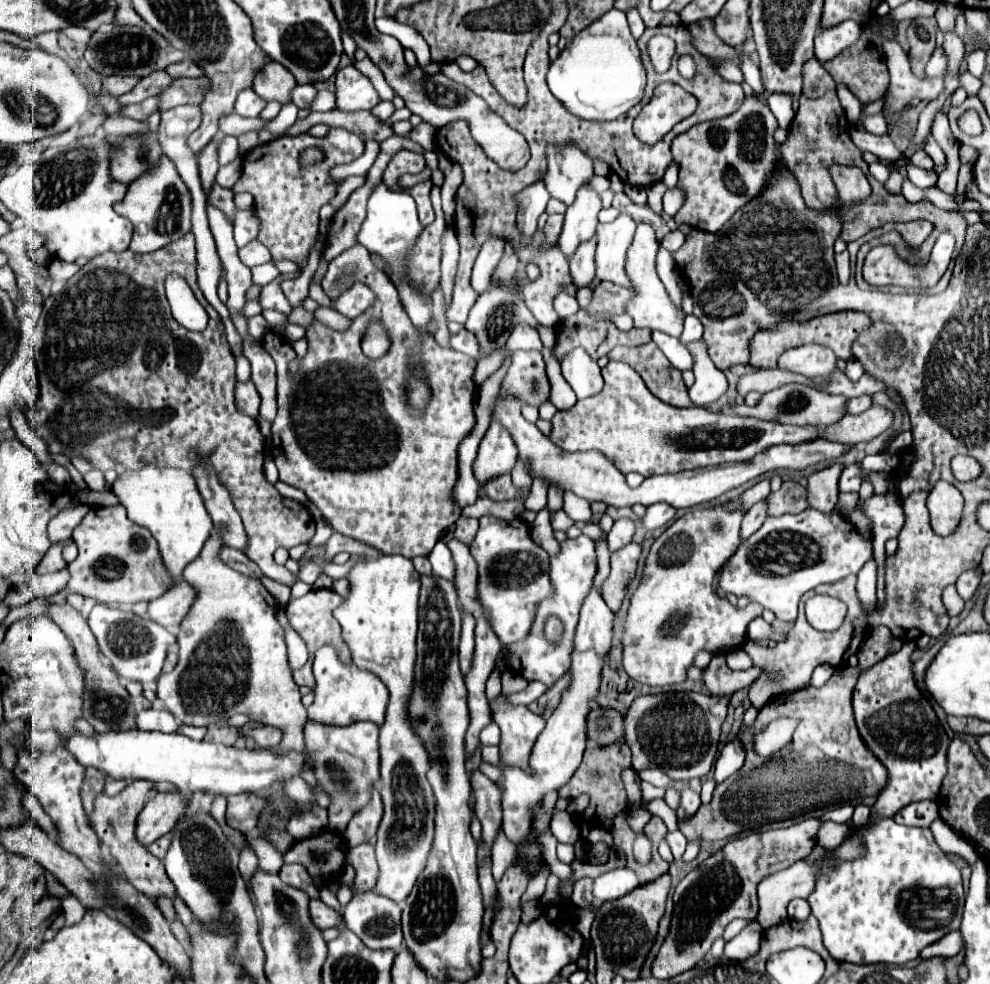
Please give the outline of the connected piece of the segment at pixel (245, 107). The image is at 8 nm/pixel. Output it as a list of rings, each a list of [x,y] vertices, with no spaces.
[[[249,88],[249,90],[243,90],[243,92],[237,96],[235,112],[237,112],[239,116],[257,118],[263,108],[265,108],[265,100],[261,100],[251,88]]]

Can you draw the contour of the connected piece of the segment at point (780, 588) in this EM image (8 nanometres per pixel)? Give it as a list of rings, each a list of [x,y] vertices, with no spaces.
[[[807,508],[801,514],[767,518],[723,566],[719,586],[725,592],[747,596],[751,602],[761,604],[771,610],[777,620],[795,622],[797,604],[805,592],[819,584],[833,584],[849,574],[857,574],[871,556],[871,542],[865,542],[839,512],[825,516]]]

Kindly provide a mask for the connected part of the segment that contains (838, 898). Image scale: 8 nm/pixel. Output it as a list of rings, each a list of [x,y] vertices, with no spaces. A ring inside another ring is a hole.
[[[877,818],[867,830],[859,830],[863,842],[863,854],[855,860],[841,860],[833,850],[815,846],[805,858],[815,868],[815,888],[807,902],[811,914],[819,920],[823,932],[823,944],[829,954],[839,962],[851,964],[907,964],[919,958],[919,952],[929,944],[941,940],[945,934],[959,930],[965,892],[961,886],[961,870],[951,862],[945,852],[933,840],[931,830],[919,830],[897,824],[893,818]]]

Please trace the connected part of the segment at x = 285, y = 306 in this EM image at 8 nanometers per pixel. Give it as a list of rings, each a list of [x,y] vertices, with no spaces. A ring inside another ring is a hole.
[[[299,268],[297,272],[293,274],[279,275],[271,284],[267,284],[261,288],[261,306],[263,308],[273,308],[285,316],[291,316],[293,312],[293,306],[289,304],[289,300],[281,294],[280,284],[286,279],[295,279],[300,276],[303,268]]]

